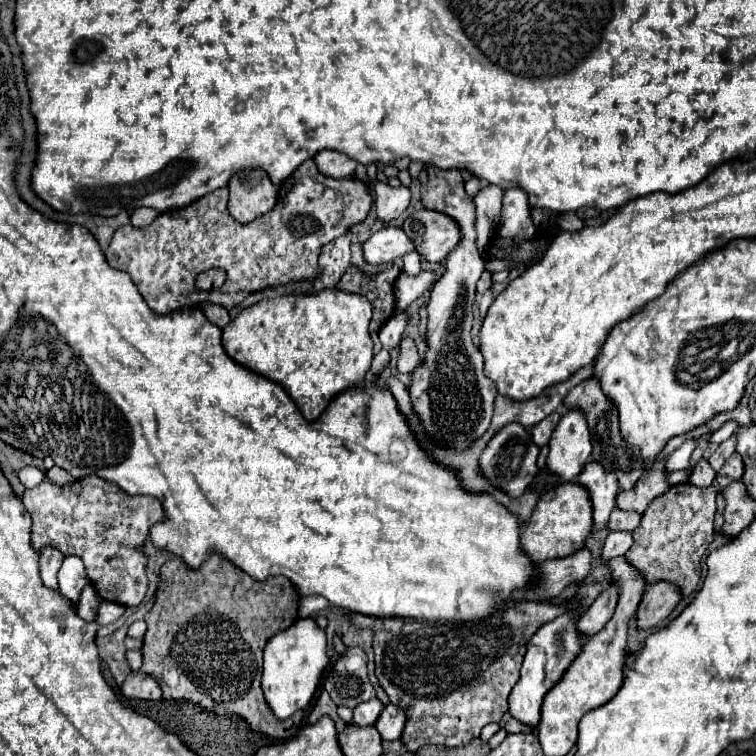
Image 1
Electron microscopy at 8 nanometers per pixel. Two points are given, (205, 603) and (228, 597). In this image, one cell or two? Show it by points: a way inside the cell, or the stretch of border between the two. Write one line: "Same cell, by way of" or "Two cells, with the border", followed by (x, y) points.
Same cell, by way of (218, 603)

